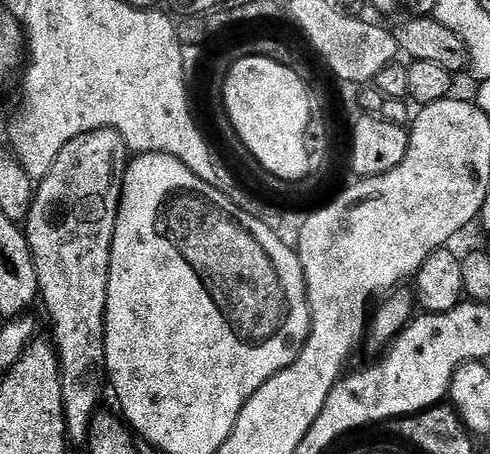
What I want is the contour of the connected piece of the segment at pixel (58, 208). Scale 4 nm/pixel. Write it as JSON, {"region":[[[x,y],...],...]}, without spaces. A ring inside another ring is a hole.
{"region":[[[96,129],[80,138],[79,143],[65,145],[63,151],[55,159],[51,171],[39,182],[35,189],[35,200],[32,202],[32,216],[37,216],[37,226],[33,230],[28,230],[30,250],[33,252],[34,265],[38,271],[38,287],[40,289],[40,300],[46,301],[51,308],[57,309],[57,339],[55,339],[55,349],[65,349],[65,364],[81,365],[81,369],[97,369],[101,365],[101,345],[105,342],[105,304],[107,303],[107,287],[109,286],[109,260],[111,259],[111,247],[115,239],[115,227],[117,226],[117,216],[121,206],[121,188],[125,177],[125,168],[129,166],[131,160],[131,150],[126,145],[123,135],[114,129]]]}

